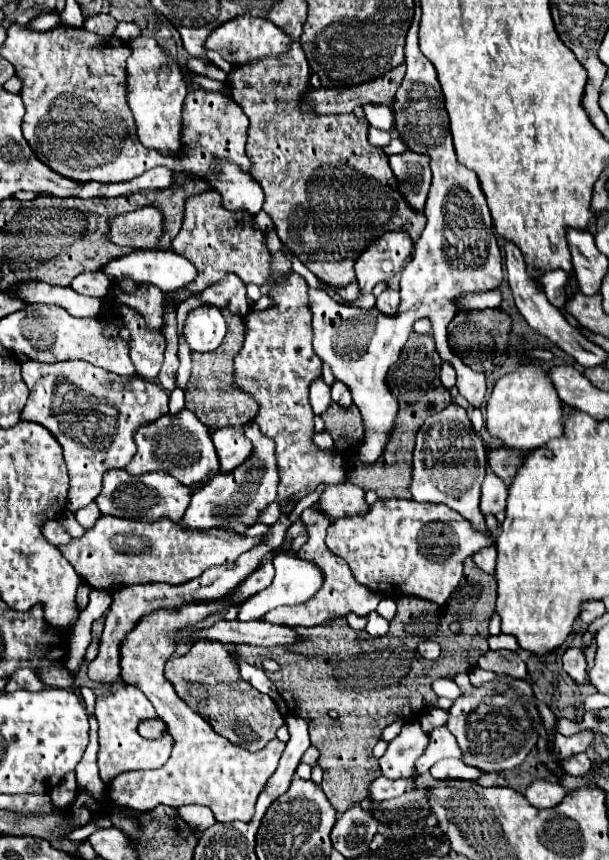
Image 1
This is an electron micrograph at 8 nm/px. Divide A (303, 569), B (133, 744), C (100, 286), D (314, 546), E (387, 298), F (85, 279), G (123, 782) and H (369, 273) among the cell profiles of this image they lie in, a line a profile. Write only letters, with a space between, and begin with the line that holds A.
A
B
C F
D
E
G
H

